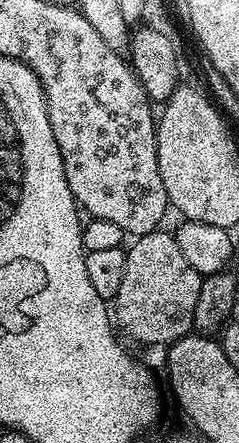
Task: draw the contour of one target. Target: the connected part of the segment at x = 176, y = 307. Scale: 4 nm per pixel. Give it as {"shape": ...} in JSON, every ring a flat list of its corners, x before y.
{"shape":[[165,228,134,237,132,242,133,247,125,250,127,269,115,299,115,322,135,341,165,348,194,329,195,304,203,275,187,264,176,237]]}

